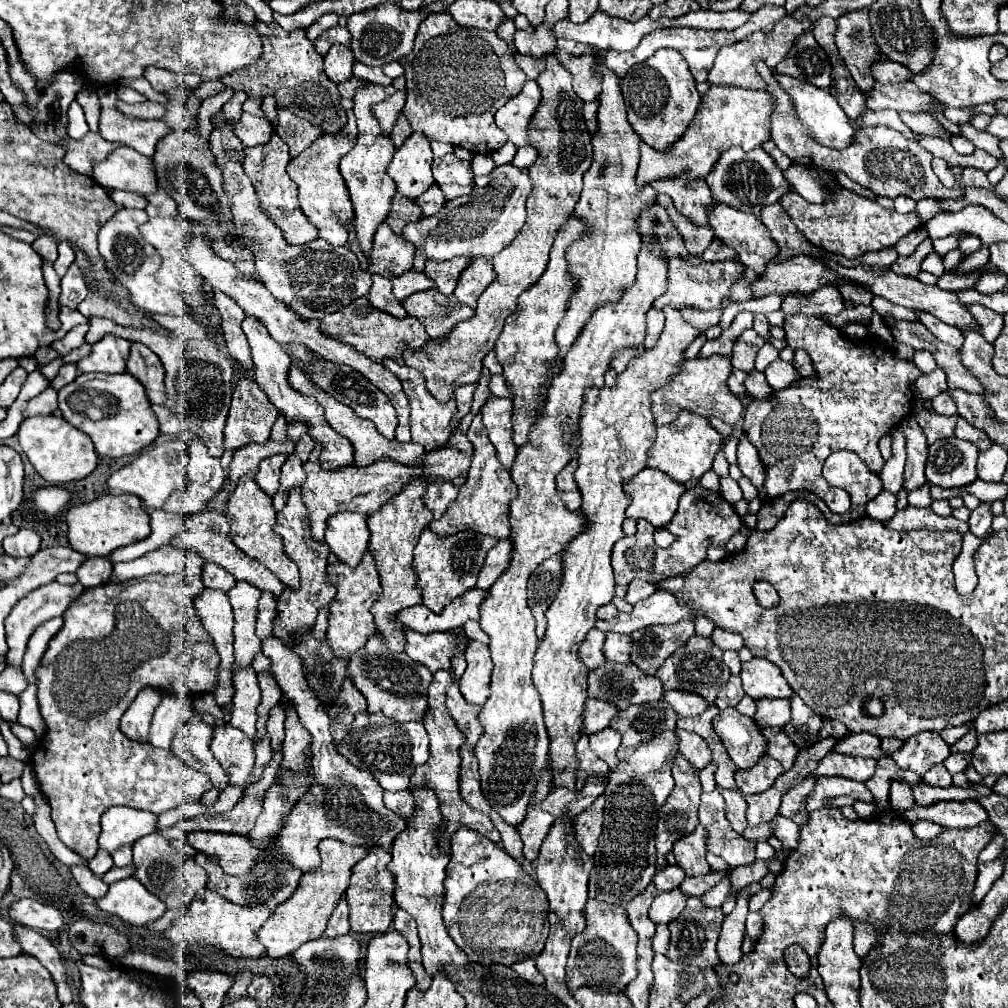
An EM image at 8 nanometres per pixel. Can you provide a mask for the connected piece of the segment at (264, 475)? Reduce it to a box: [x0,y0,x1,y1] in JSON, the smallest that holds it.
[256,454,286,496]

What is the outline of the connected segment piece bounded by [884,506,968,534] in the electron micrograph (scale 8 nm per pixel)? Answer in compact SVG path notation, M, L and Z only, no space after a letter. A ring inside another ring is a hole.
M908 506L906 510L896 512L890 520L884 522L886 528L898 530L898 532L910 532L910 530L954 530L960 534L968 532L968 524L956 520L954 516L938 516L932 512L932 508L914 508Z

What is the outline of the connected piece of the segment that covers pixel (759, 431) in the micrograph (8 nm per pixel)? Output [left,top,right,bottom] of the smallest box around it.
[742,316,922,514]

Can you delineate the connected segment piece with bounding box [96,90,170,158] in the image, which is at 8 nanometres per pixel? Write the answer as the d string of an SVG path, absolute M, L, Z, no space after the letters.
M104 90L96 92L102 100L100 116L100 134L110 142L122 142L130 148L136 148L146 158L153 158L156 144L170 132L170 126L164 120L132 120L116 110L116 92Z

